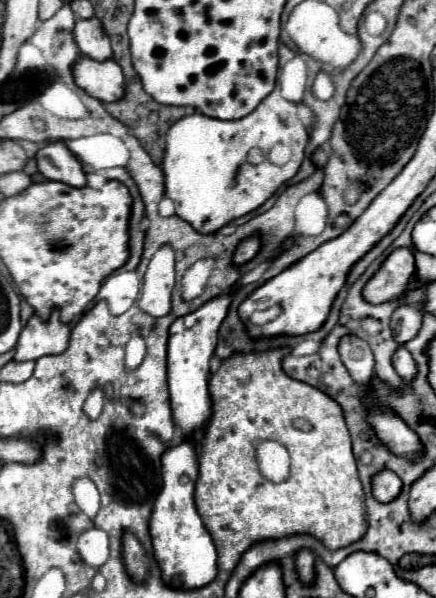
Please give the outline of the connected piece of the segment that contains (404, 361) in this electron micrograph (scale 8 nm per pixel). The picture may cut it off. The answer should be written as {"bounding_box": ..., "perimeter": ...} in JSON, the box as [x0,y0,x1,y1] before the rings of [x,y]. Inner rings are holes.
{"bounding_box":[393,345,417,383],"perimeter":[[[401,345],[399,349],[397,349],[397,353],[393,355],[393,367],[395,367],[395,371],[407,381],[407,383],[411,383],[413,379],[415,379],[415,375],[417,375],[417,363],[415,363],[415,359],[411,357],[411,353]]]}

